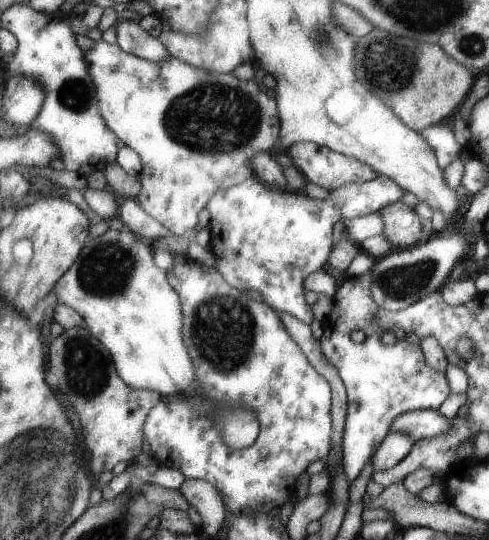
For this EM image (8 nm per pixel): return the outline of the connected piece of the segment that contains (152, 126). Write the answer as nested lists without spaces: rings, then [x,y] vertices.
[[[99,40],[93,44],[93,47],[86,53],[87,63],[90,65],[90,71],[95,81],[97,96],[99,99],[99,109],[106,125],[124,145],[129,146],[140,157],[143,170],[139,174],[141,180],[141,189],[137,200],[143,209],[156,220],[160,221],[174,236],[184,237],[188,241],[194,241],[197,234],[196,225],[199,224],[199,212],[206,208],[210,200],[215,196],[218,190],[226,190],[244,180],[254,176],[251,165],[251,158],[259,152],[270,151],[278,142],[282,128],[282,118],[279,116],[279,110],[276,110],[276,100],[270,98],[266,92],[260,90],[260,86],[254,80],[238,79],[233,72],[216,72],[203,68],[198,68],[182,62],[179,58],[170,56],[169,59],[160,62],[152,62],[132,53],[124,52],[117,43],[110,44]]]

